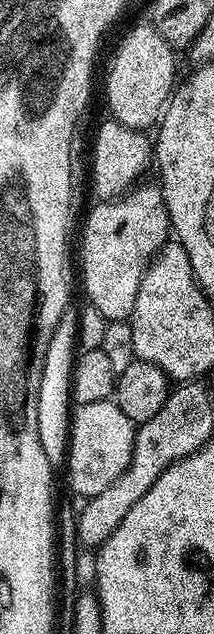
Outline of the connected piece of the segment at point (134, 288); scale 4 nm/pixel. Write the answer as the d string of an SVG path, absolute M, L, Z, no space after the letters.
M143 182L141 185L131 187L126 194L118 196L117 199L95 202L95 207L86 215L86 224L83 225L82 223L80 227L80 233L82 229L82 287L86 290L87 297L90 298L87 299L89 306L95 307L95 309L100 312L107 321L113 321L115 319L129 320L130 314L134 312L134 306L136 305L136 293L140 289L140 281L144 277L147 265L150 263L151 259L153 259L154 256L166 246L172 235L168 209L166 208L166 202L162 196L161 186L154 184L153 187L152 184L145 183L146 182Z

